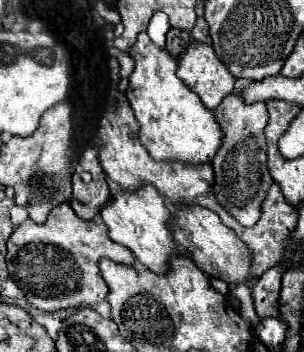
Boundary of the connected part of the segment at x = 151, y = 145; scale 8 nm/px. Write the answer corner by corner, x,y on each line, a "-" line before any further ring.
139,34
137,44
129,50
135,60
135,70
129,78
127,100
141,124
141,144
149,150
151,158
161,162
179,160
183,164
207,164
213,162
217,150
223,142
221,126
217,124
213,112
209,112
199,96
191,92
175,74
175,58
167,50
157,48
147,34

